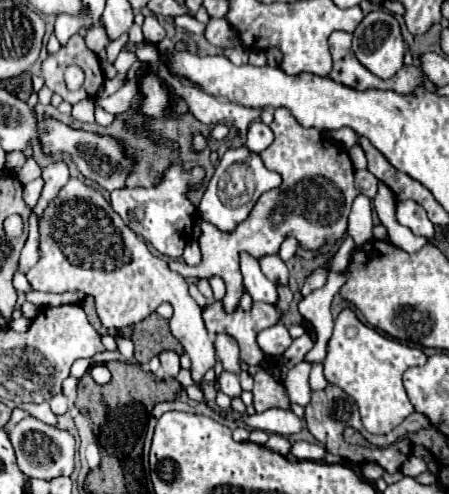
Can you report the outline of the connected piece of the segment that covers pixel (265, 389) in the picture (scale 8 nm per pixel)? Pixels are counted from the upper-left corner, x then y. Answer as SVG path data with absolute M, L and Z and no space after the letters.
M258 370L254 376L254 408L256 412L266 412L270 408L290 410L290 400L286 396L284 384L270 376L268 370Z

